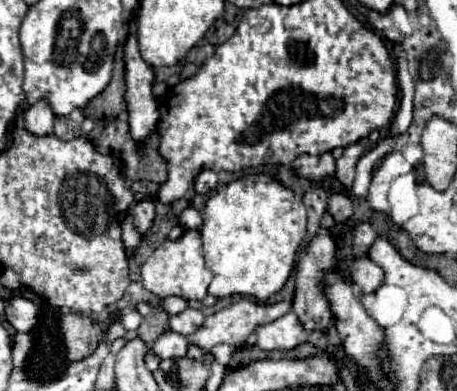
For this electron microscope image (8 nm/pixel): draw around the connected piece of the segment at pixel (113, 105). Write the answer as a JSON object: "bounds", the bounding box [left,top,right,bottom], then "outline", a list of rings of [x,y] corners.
{"bounds":[82,46,126,120],"outline":[[[118,46],[110,86],[106,86],[106,90],[102,94],[92,98],[84,106],[84,110],[82,110],[84,116],[98,120],[98,118],[102,118],[102,114],[118,116],[126,108],[126,102],[124,102],[124,60],[122,58],[124,58],[124,50],[122,50],[122,46]]]}

